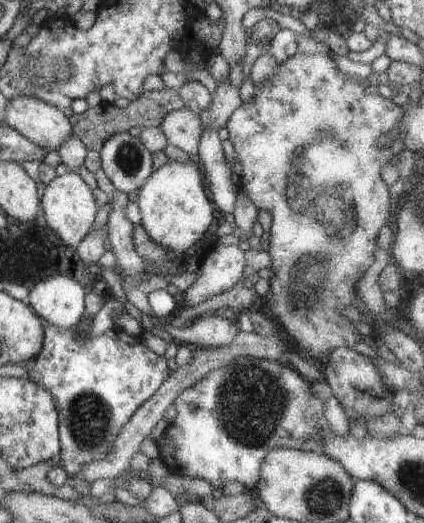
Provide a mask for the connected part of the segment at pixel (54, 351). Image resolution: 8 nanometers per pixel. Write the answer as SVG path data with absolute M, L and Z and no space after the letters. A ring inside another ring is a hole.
M42 320L44 330L44 341L42 351L39 352L35 358L26 360L21 366L26 366L31 372L25 377L29 377L30 381L35 381L40 384L44 389L47 389L49 394L53 397L58 410L58 429L60 438L60 451L58 456L60 458L60 466L65 470L69 477L76 475L87 463L97 461L98 459L105 458L105 455L111 450L116 438L122 431L124 425L129 422L130 416L152 395L161 383L170 375L170 370L167 367L167 359L164 356L157 355L140 342L140 336L134 337L125 333L121 328L112 327L108 329L104 334L98 335L97 338L92 336L94 332L91 330L89 333L86 330L79 329L79 323L73 329L64 329L55 325L52 325L46 320Z

